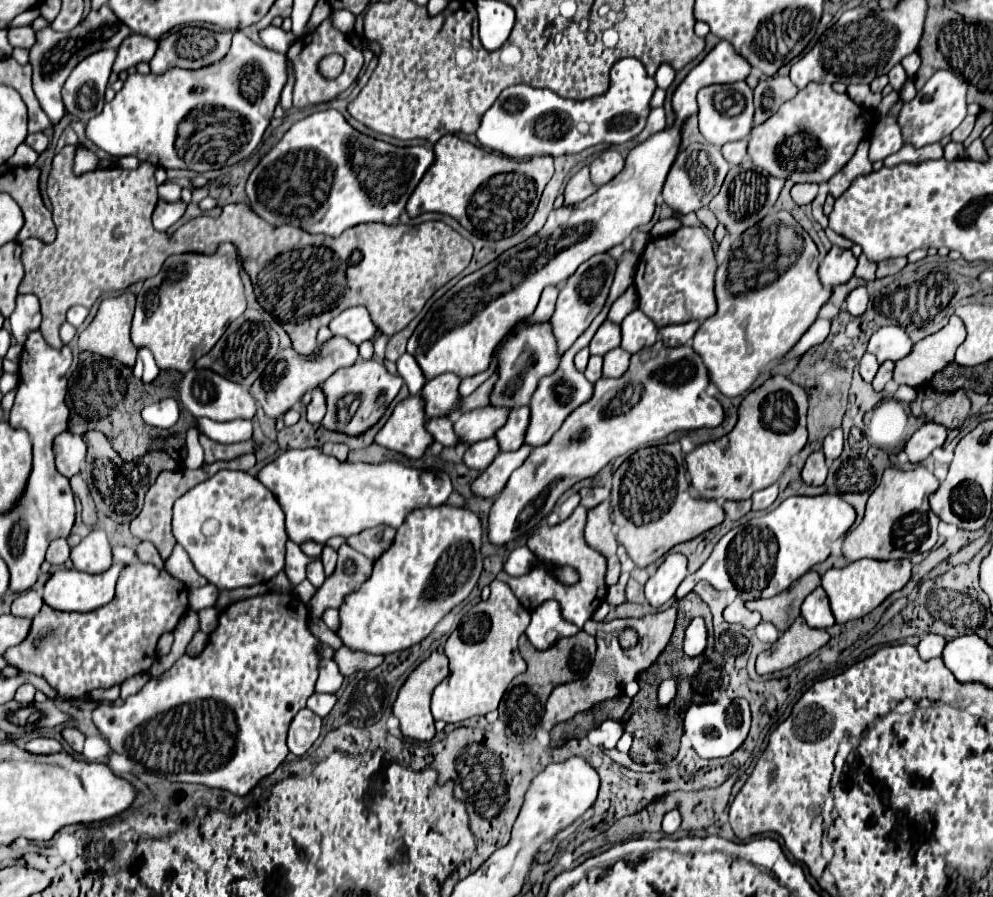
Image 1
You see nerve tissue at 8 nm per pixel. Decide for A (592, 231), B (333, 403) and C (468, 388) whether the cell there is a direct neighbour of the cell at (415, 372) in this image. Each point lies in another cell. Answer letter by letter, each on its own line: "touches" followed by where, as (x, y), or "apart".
A: touches (418, 365)
B: touches (401, 377)
C: apart

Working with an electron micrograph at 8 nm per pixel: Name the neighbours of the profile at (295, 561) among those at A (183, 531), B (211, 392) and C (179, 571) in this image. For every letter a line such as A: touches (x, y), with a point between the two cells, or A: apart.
A: touches (285, 555)
B: apart
C: apart

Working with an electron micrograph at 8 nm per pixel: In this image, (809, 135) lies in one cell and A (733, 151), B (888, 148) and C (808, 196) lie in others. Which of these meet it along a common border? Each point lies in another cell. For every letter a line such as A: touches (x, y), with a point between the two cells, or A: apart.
A: touches (747, 146)
B: touches (871, 127)
C: touches (807, 182)

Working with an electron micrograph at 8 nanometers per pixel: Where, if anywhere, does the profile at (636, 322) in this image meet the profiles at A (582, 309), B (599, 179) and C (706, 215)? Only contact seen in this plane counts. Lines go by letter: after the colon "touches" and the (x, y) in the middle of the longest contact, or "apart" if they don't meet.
A: apart
B: apart
C: apart

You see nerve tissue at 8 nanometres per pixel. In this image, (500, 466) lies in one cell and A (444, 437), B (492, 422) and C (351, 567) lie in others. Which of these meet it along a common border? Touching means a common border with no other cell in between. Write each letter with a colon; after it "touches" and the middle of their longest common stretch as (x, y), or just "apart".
A: apart
B: apart
C: apart

